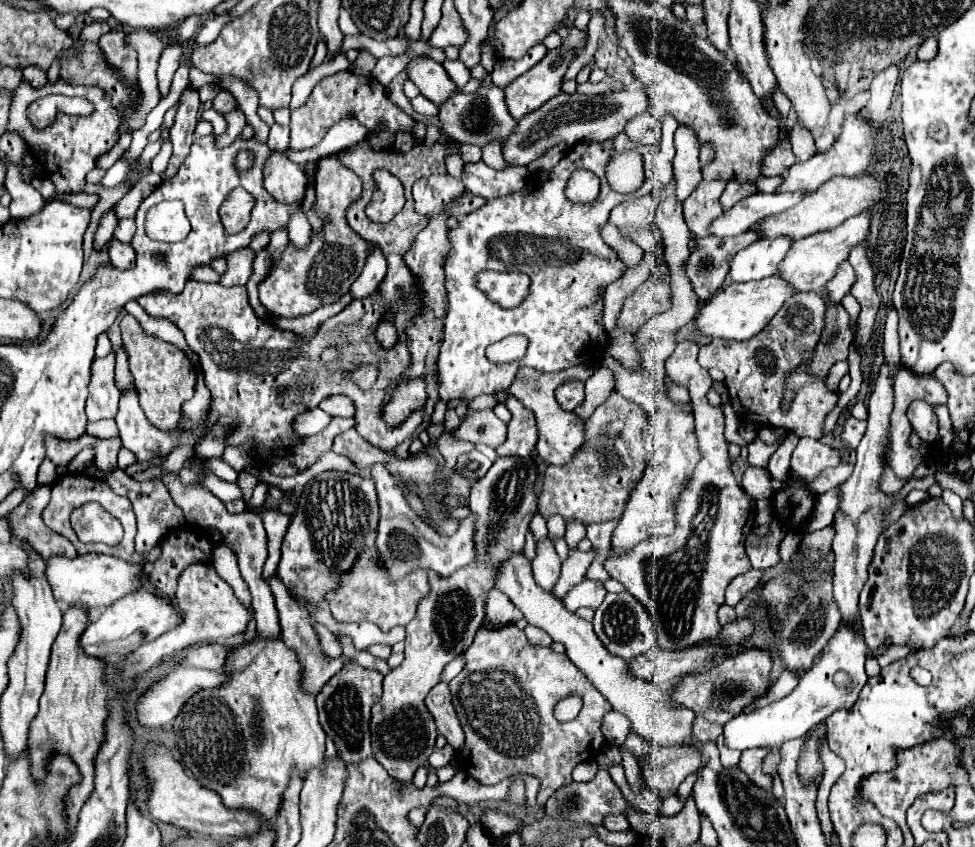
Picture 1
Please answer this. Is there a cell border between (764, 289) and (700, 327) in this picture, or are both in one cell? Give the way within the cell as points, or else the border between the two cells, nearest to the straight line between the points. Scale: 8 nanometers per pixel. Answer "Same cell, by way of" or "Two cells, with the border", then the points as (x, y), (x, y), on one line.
Same cell, by way of (731, 306)

